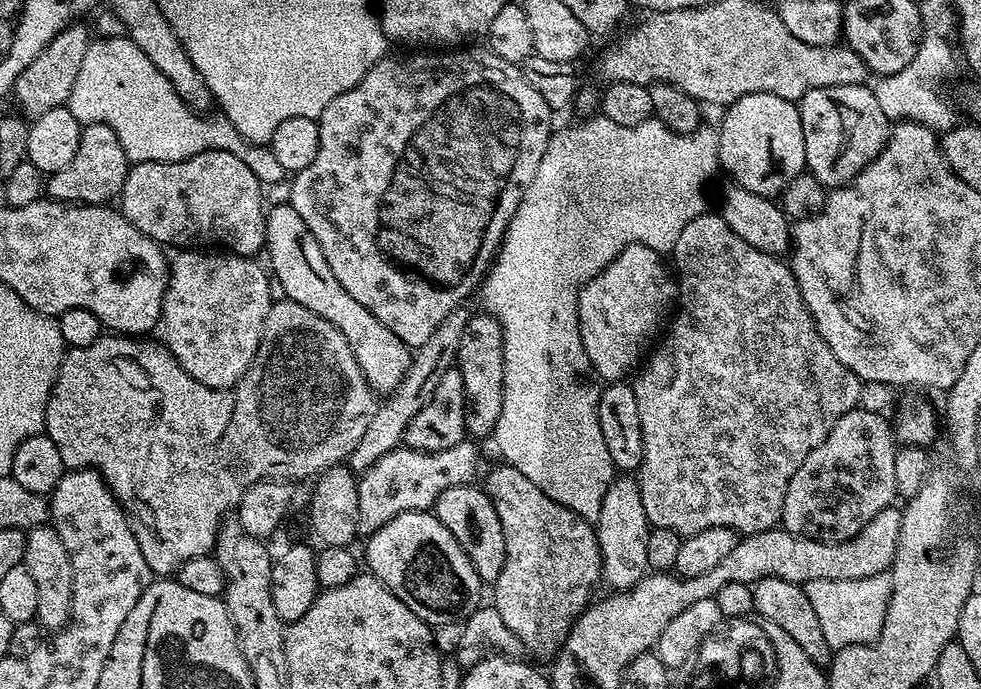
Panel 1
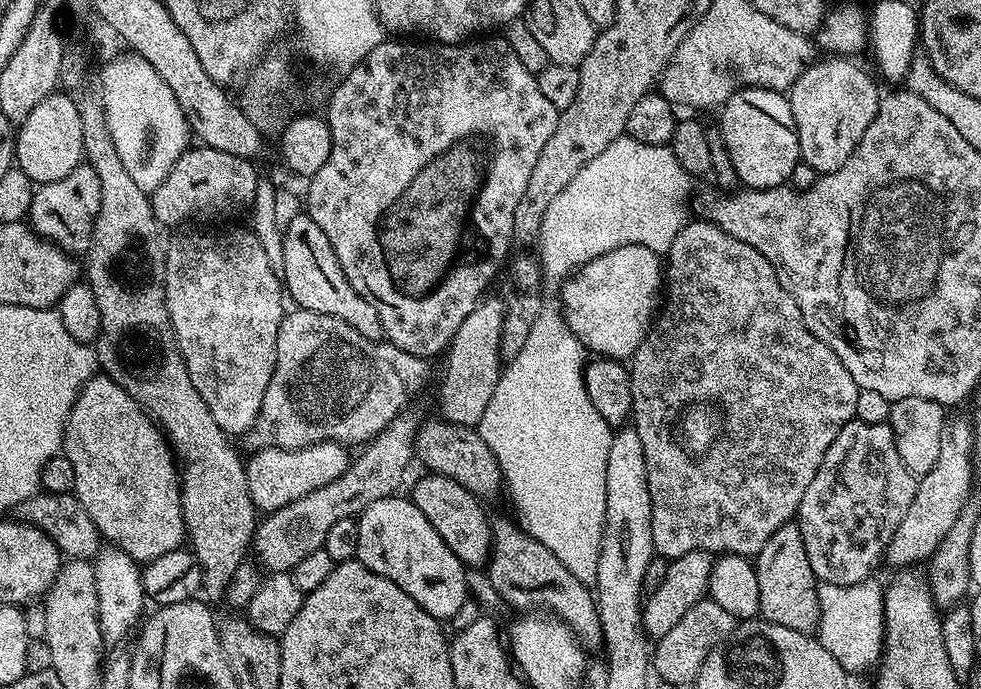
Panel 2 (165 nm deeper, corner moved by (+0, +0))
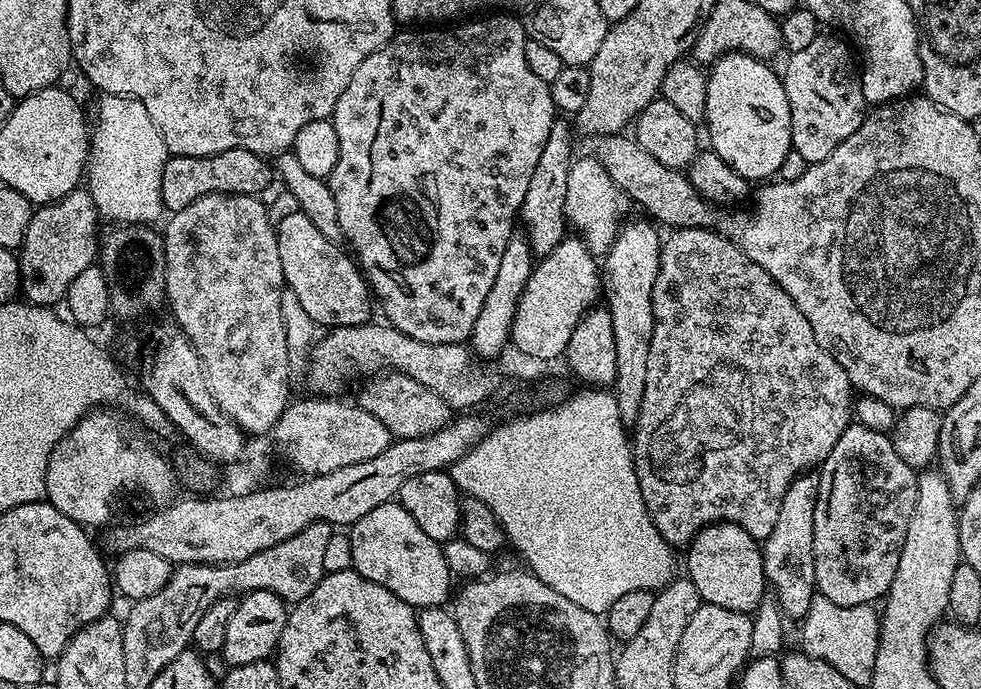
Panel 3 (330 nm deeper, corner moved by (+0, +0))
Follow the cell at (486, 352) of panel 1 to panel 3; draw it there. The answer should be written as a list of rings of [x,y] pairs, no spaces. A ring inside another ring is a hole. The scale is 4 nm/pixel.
[[[557,118],[550,126],[550,138],[546,138],[546,146],[542,146],[542,155],[538,157],[538,166],[534,166],[534,174],[530,178],[530,186],[526,186],[526,198],[522,198],[522,206],[518,213],[519,223],[524,223],[523,235],[528,237],[528,245],[532,248],[533,257],[543,258],[554,250],[566,238],[566,182],[574,163],[572,156],[572,136],[574,128],[564,118]]]

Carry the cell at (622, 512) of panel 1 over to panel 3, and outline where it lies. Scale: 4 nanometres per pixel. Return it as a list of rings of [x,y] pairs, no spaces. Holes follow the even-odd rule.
[[[644,220],[621,223],[614,242],[602,260],[602,288],[606,293],[606,300],[608,296],[606,307],[610,322],[614,322],[614,351],[617,352],[618,370],[614,395],[618,402],[618,414],[625,426],[636,424],[642,408],[646,365],[649,364],[650,340],[655,320],[651,296],[655,278],[660,273],[662,236],[656,233],[658,228],[655,223]]]

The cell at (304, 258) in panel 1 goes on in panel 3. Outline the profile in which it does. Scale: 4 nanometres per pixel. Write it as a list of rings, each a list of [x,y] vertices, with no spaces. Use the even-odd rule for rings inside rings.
[[[292,210],[289,216],[284,216],[275,225],[276,237],[278,238],[278,258],[282,258],[282,274],[284,275],[284,282],[287,291],[290,293],[294,299],[300,303],[300,308],[313,320],[316,324],[325,324],[323,327],[325,329],[331,330],[334,328],[349,328],[350,326],[358,326],[359,324],[369,323],[373,319],[372,316],[372,304],[374,308],[374,300],[370,295],[370,285],[364,278],[364,273],[360,271],[355,259],[347,251],[343,252],[339,247],[341,246],[335,240],[327,240],[324,235],[318,230],[318,226],[314,226],[314,222],[310,222],[310,218],[306,218],[306,214],[299,210]]]

